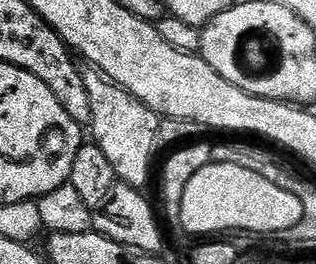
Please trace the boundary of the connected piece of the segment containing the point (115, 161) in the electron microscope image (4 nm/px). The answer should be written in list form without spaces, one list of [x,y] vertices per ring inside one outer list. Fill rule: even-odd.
[[[83,68],[82,78],[92,107],[92,119],[88,129],[89,132],[94,132],[93,144],[98,145],[100,151],[104,151],[108,163],[112,163],[115,178],[121,184],[145,190],[146,184],[150,181],[150,164],[154,161],[154,148],[158,145],[158,114],[96,68]]]

